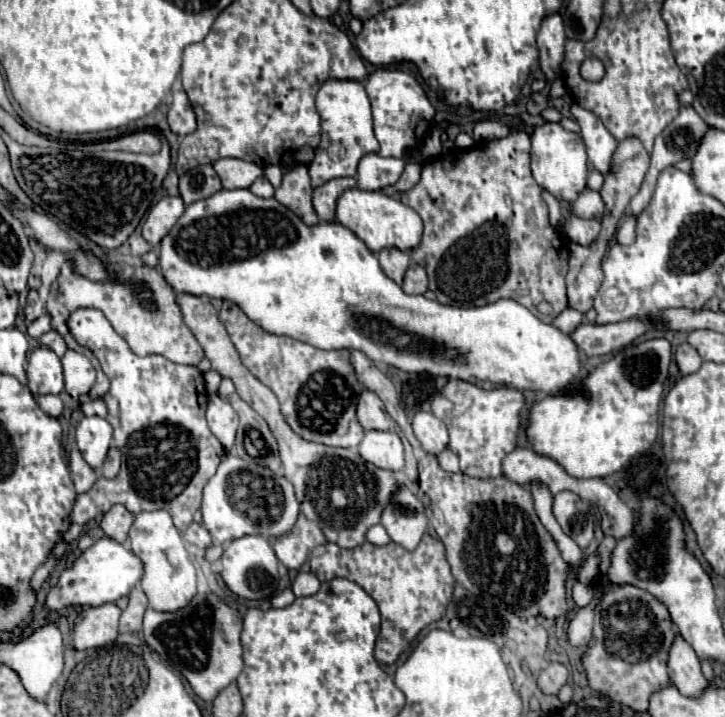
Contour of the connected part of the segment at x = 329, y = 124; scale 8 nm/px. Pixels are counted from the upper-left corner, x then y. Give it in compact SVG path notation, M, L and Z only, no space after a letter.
M339 79L325 81L317 93L317 111L321 115L323 135L319 147L315 149L315 159L309 165L311 185L319 187L337 177L355 177L357 163L361 161L361 157L379 149L379 143L373 135L371 105L363 83Z

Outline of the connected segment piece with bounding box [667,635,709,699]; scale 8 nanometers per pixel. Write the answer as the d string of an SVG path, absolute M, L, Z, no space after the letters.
M681 635L675 639L675 643L671 647L667 667L669 667L673 685L681 691L681 695L697 699L707 691L709 683L701 673L701 663L699 663L695 651L691 649L691 645L685 643Z

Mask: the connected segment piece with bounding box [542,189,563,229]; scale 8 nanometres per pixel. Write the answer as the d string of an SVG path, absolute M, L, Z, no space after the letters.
M542 189L542 197L546 205L548 206L549 222L551 223L551 225L553 225L553 227L555 227L555 229L557 229L563 217L560 203L553 195L551 195L544 189Z

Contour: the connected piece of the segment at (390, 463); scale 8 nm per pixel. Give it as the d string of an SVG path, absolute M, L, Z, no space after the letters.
M367 431L359 443L359 455L375 467L389 471L401 471L405 465L403 443L399 435L391 431Z

